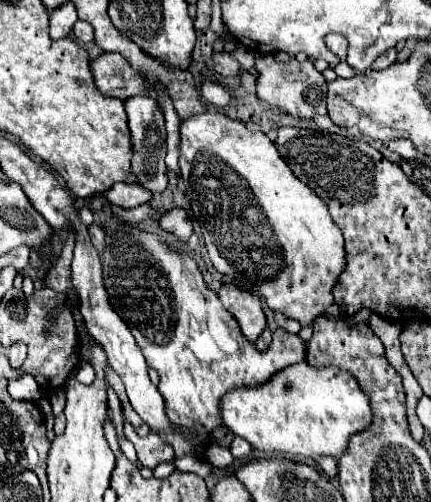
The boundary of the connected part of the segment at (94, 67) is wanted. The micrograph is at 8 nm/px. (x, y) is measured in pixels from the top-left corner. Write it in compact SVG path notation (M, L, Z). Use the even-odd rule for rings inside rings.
M102 52L90 64L90 72L98 90L104 96L112 96L118 100L128 100L148 88L144 78L138 76L130 68L130 64L116 52Z

